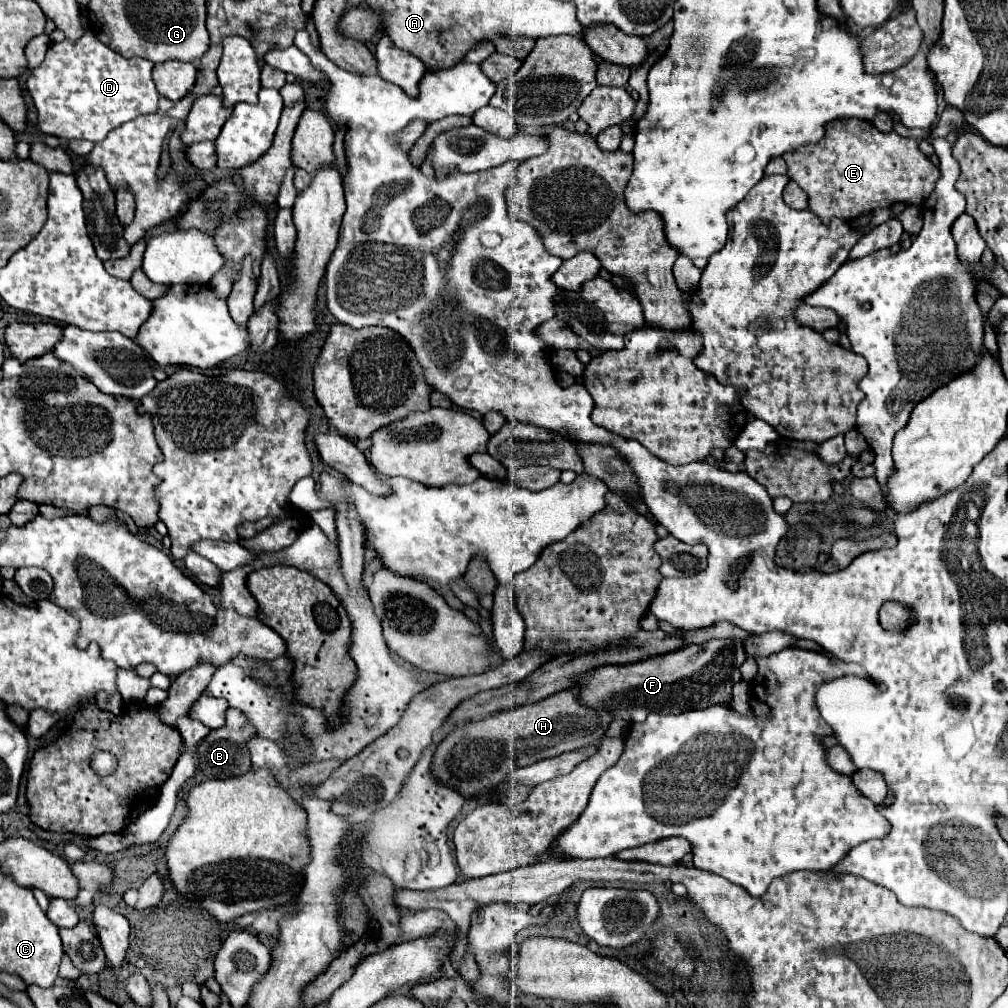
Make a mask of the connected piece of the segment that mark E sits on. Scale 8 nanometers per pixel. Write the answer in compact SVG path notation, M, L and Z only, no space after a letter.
M835 119L833 123L829 123L829 127L825 127L825 135L821 137L821 143L815 143L815 145L809 145L809 147L797 147L797 151L785 153L783 159L787 161L789 177L807 193L807 197L809 197L809 209L811 209L821 221L825 221L825 219L829 221L831 217L839 217L839 219L843 219L843 221L853 221L853 219L857 219L859 215L869 215L869 213L873 213L873 211L877 211L877 209L891 207L891 205L895 205L897 201L899 201L899 203L909 203L909 205L921 205L921 203L929 197L929 193L933 191L937 179L941 177L939 169L919 151L919 143L917 143L913 137L901 137L901 135L897 135L895 131L881 133L873 123L863 121L863 119Z

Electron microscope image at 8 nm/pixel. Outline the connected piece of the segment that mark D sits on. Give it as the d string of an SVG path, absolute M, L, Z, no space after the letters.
M85 33L75 43L71 43L69 39L61 43L51 43L41 67L33 69L31 77L27 79L27 89L37 107L39 129L47 135L55 135L65 141L69 139L89 139L93 143L103 141L109 135L109 131L123 125L125 121L131 121L137 115L147 115L157 111L159 93L151 79L151 71L153 71L151 61L137 57L125 59L119 53L111 51L107 45L103 45L93 33Z

